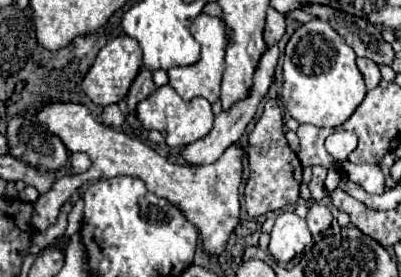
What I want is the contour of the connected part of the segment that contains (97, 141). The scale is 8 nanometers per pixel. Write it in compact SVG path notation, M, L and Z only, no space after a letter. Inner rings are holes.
M61 103L57 105L45 105L41 113L35 113L37 121L47 125L51 133L61 137L65 147L73 151L87 153L91 157L91 169L89 173L83 173L79 177L61 177L55 181L53 189L49 193L39 195L33 217L31 217L31 227L37 231L47 229L57 221L57 215L61 211L61 205L71 199L75 189L79 189L85 181L95 181L103 177L117 177L117 175L131 175L139 177L145 181L147 189L159 197L167 197L171 203L175 203L183 215L197 227L197 231L203 237L203 245L207 253L221 253L229 233L239 225L239 183L241 183L241 149L239 145L231 145L219 161L211 165L201 165L201 167L181 167L169 163L165 157L155 153L151 147L147 147L143 141L137 141L125 133L119 133L91 117L91 111L81 105L81 103Z

